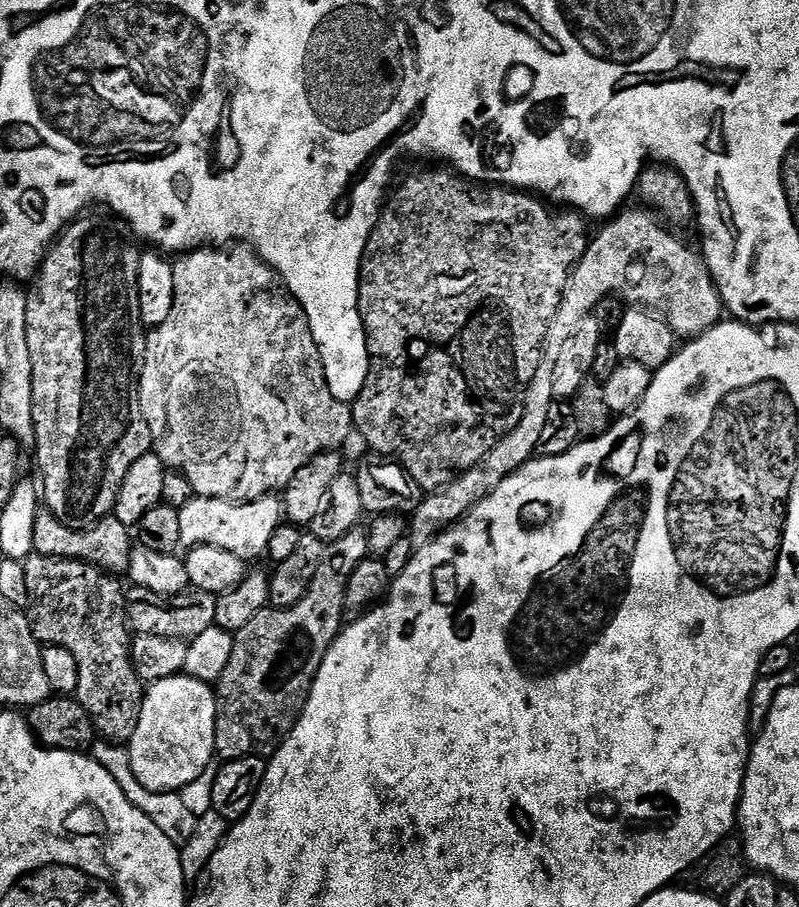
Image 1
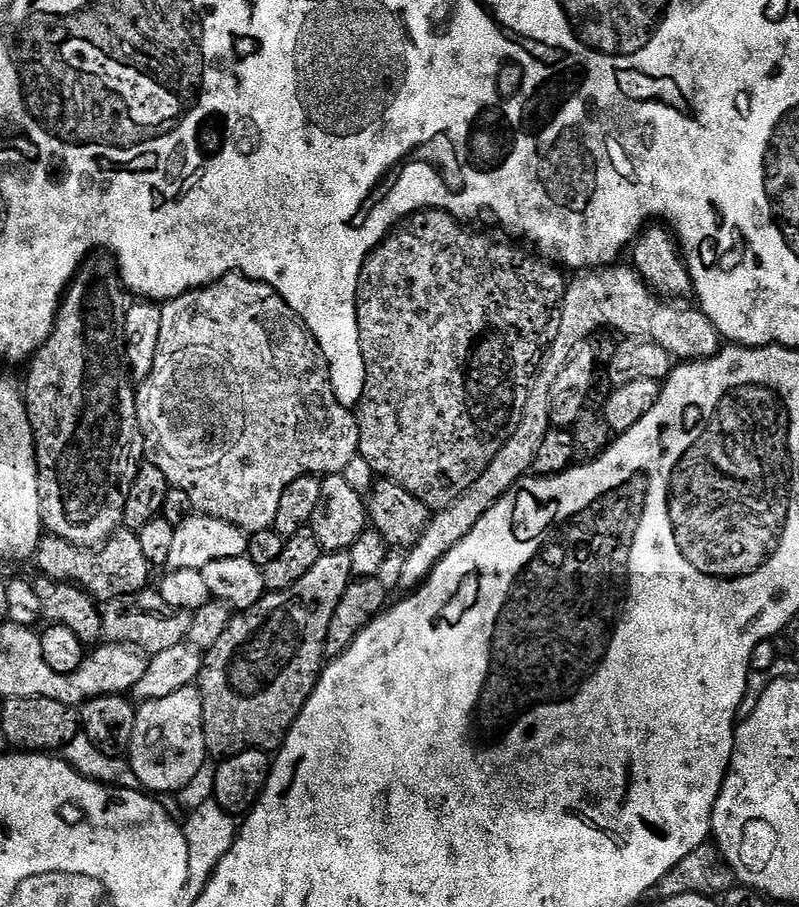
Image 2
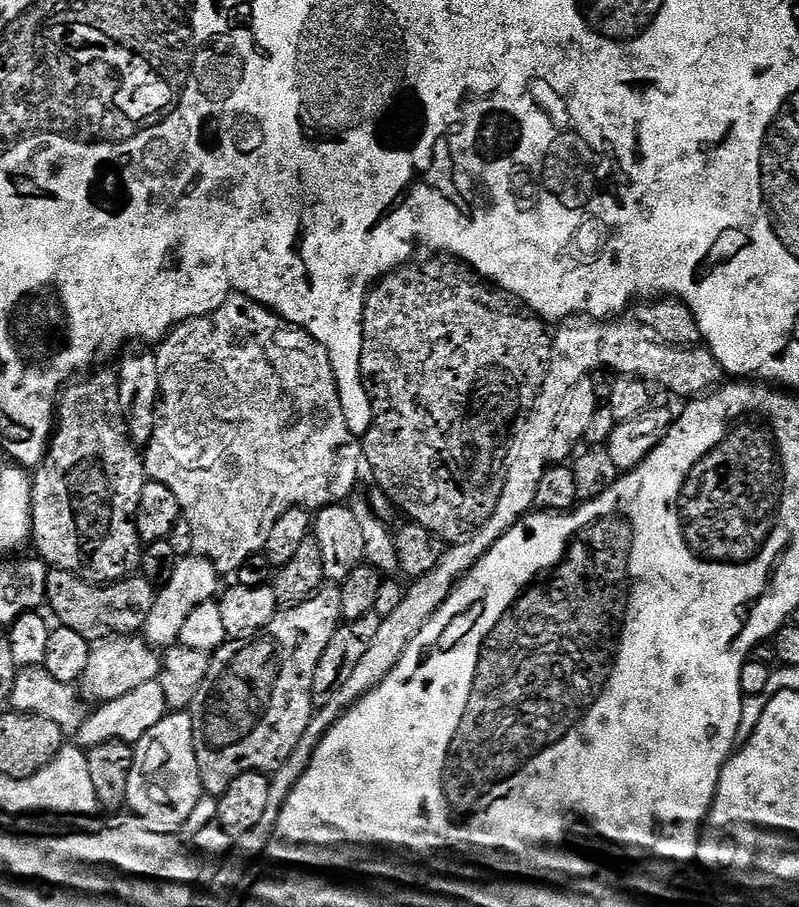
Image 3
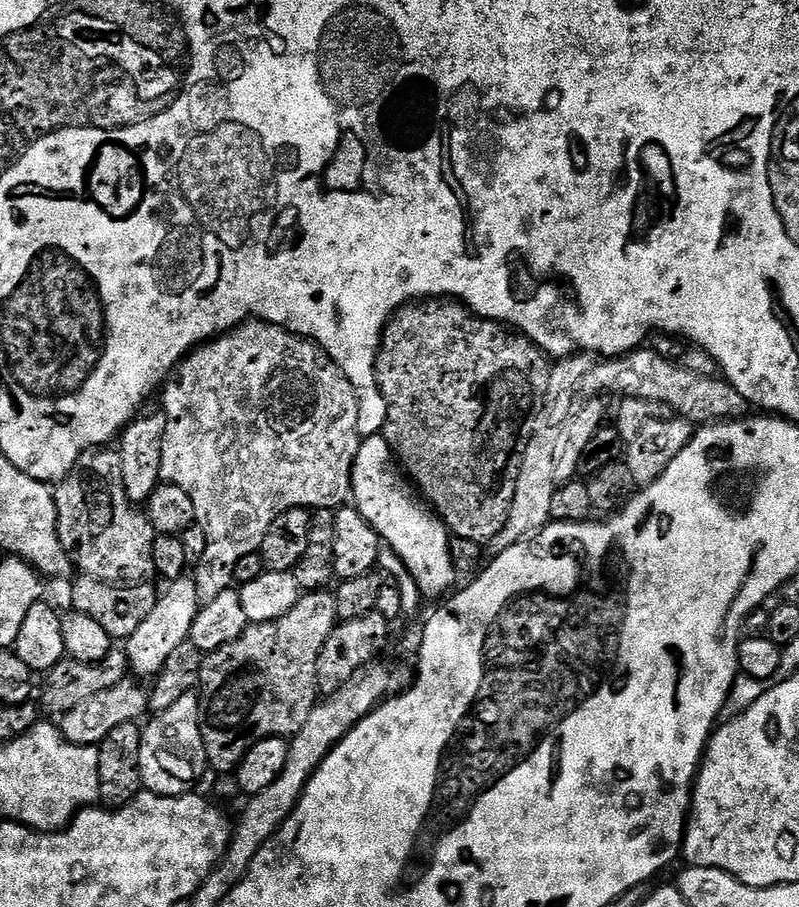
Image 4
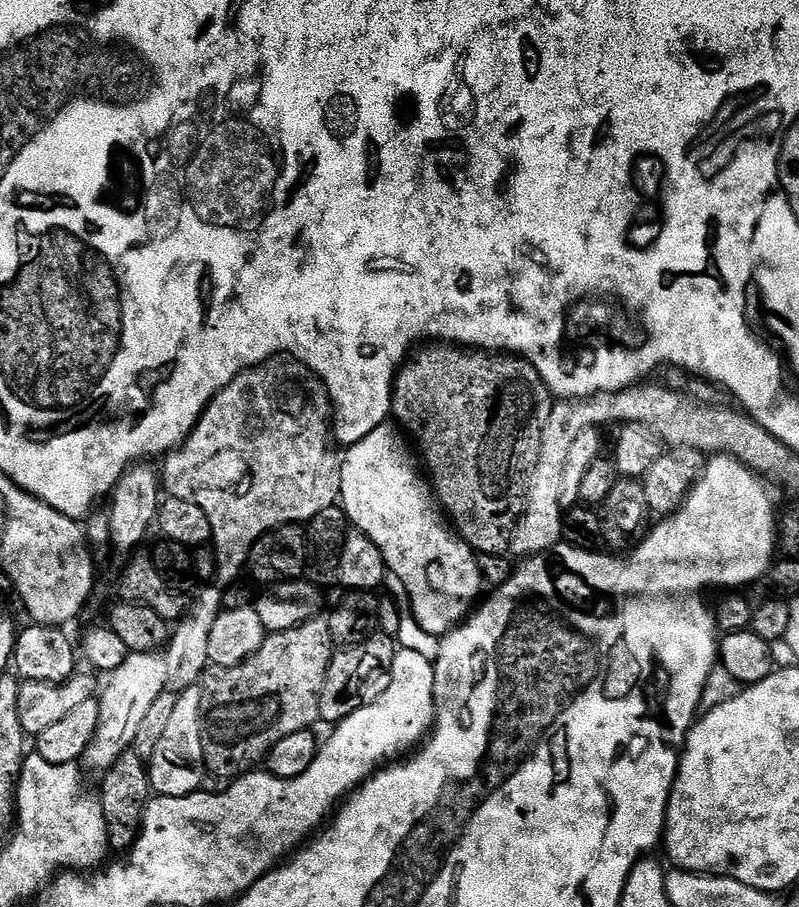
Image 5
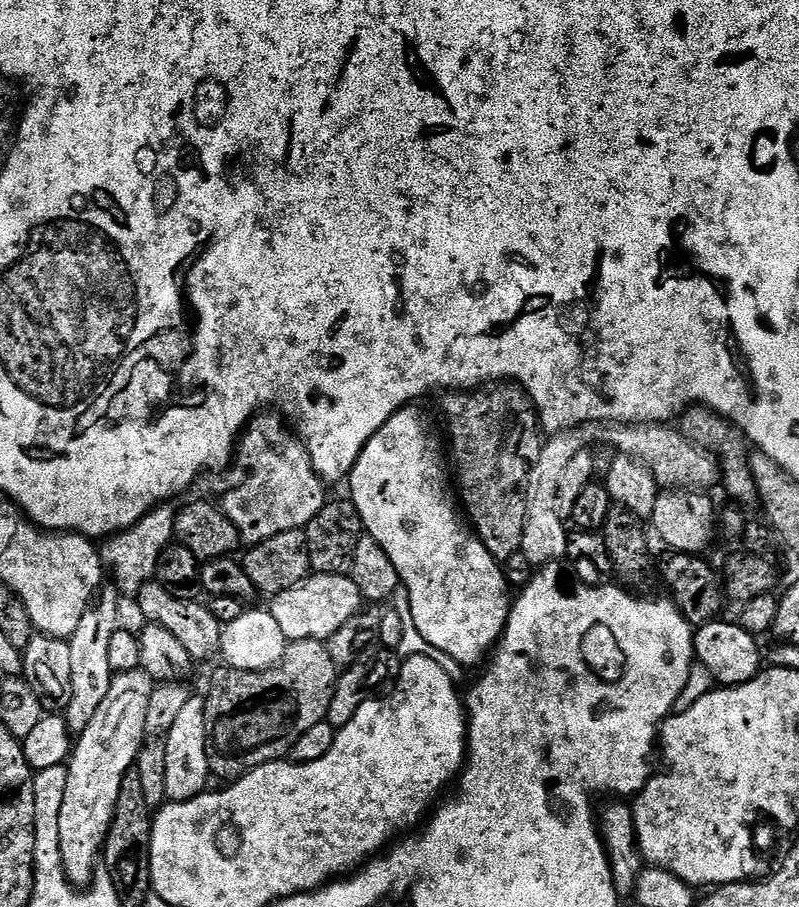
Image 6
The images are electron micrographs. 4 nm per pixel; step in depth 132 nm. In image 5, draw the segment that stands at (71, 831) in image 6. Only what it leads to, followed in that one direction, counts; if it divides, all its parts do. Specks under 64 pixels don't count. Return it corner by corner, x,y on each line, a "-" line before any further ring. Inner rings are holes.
157,651
137,652
134,662
131,659
122,662
122,666
111,672
107,680
108,685
105,688
103,685
98,696
98,730
94,730
94,738
82,757
85,765
88,763
90,767
97,768
97,773
100,774
107,772
110,766
114,766
114,762
118,762
122,753
135,745
142,718
146,718
147,711
154,704
154,698
158,698
167,689
165,655

